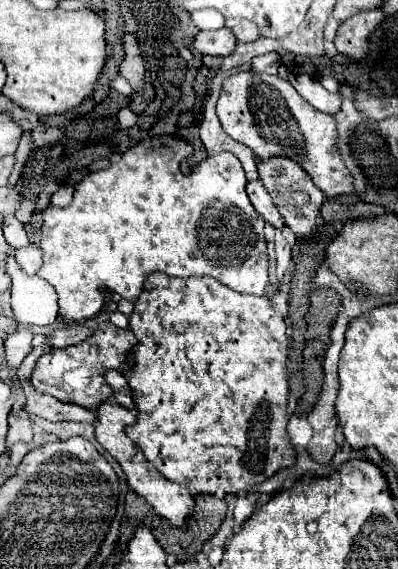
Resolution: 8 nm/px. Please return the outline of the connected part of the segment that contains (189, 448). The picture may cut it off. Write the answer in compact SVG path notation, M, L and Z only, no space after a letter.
M154 273L146 279L144 293L136 301L134 313L130 315L130 331L136 335L138 345L134 347L134 365L132 371L126 373L128 385L134 393L134 401L138 407L138 419L134 425L126 427L126 435L138 443L144 451L144 457L162 471L168 479L174 483L186 485L192 493L202 495L214 495L218 489L224 493L242 493L252 489L254 485L270 479L280 469L292 467L296 463L296 449L290 443L286 425L290 421L288 415L288 371L286 371L286 359L288 359L288 337L286 337L286 323L284 317L270 305L266 297L254 297L244 295L238 291L232 291L230 287L222 285L216 279L208 277L188 277L188 279L172 279L168 275Z

